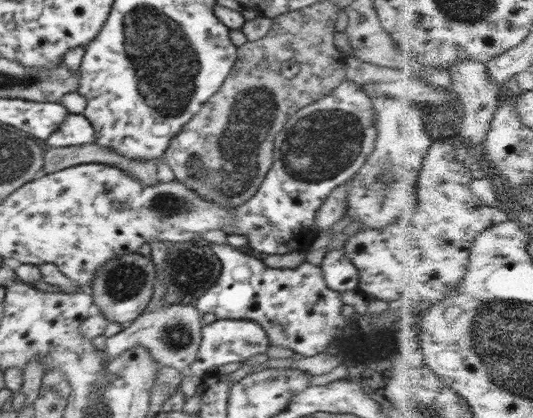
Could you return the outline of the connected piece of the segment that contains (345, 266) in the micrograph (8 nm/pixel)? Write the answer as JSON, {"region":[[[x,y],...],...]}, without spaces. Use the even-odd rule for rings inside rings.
{"region":[[[345,246],[326,254],[320,267],[326,285],[332,291],[343,292],[358,289],[360,285],[358,268],[354,267],[345,254]]]}

